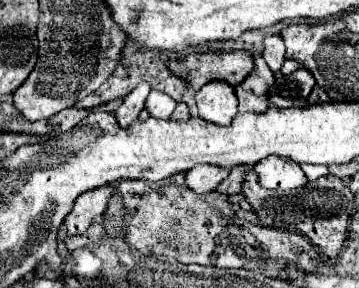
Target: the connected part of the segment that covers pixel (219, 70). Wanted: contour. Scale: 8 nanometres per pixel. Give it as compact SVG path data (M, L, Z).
M184 51L184 59L170 59L168 69L196 91L210 81L226 81L236 87L252 71L250 51Z

